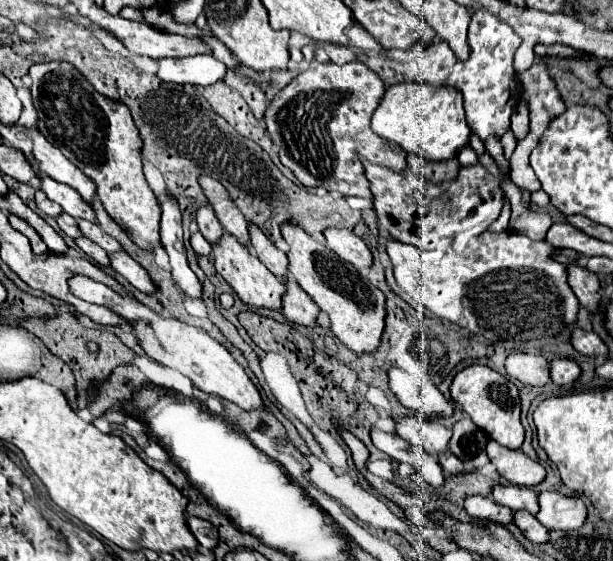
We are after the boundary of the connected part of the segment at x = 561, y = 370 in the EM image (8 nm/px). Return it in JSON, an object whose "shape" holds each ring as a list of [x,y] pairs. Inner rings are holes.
{"shape":[[[553,358],[549,364],[551,364],[551,380],[559,386],[571,384],[581,374],[581,368],[577,366],[577,362],[569,358]]]}

